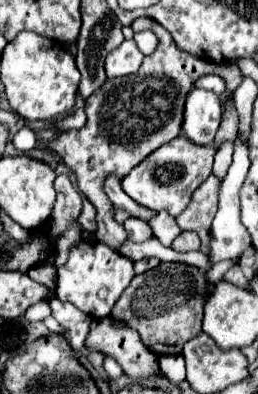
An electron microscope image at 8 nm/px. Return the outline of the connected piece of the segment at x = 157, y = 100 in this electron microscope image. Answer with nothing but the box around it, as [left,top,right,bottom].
[47,24,241,250]

